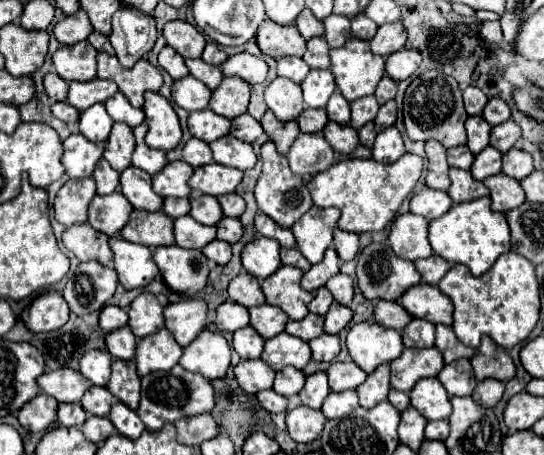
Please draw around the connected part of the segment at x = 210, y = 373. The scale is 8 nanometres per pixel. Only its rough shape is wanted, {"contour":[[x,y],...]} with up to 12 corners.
{"contour":[[203,330],[179,362],[207,380],[227,374],[231,350]]}

